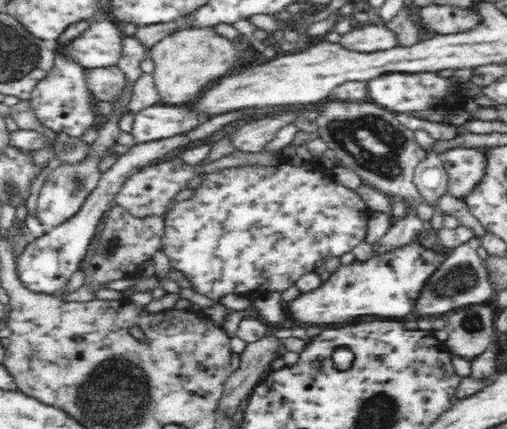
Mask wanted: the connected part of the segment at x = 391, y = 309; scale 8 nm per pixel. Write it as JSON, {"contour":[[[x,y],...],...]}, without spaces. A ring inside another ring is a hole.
{"contour":[[[417,237],[401,245],[400,248],[390,248],[386,251],[376,252],[373,258],[368,260],[354,260],[348,264],[338,266],[332,276],[316,288],[309,290],[309,292],[302,293],[294,301],[288,304],[288,313],[292,315],[292,319],[304,323],[316,322],[322,324],[332,324],[332,322],[348,322],[354,320],[358,316],[384,316],[384,318],[404,318],[414,314],[416,310],[416,302],[418,298],[424,294],[424,288],[428,286],[428,282],[442,269],[442,266],[449,258],[450,250],[434,250],[428,248],[424,244],[420,244]]]}

